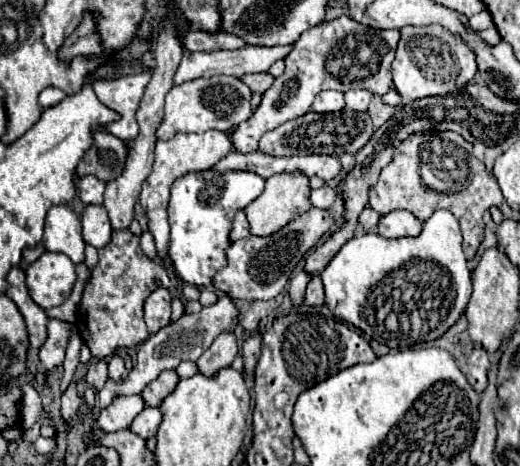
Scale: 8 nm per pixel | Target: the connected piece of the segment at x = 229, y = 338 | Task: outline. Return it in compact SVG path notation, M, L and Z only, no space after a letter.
M221 333L213 345L197 359L197 371L213 377L217 371L229 367L237 355L237 339L233 333Z

